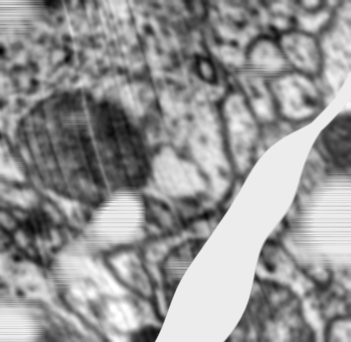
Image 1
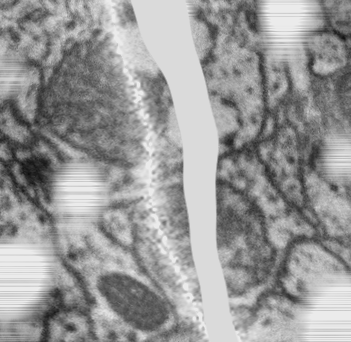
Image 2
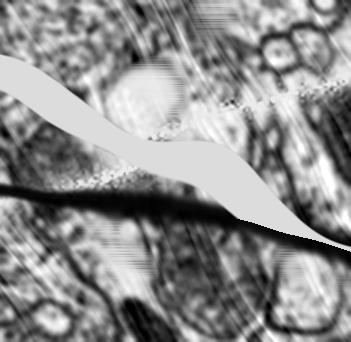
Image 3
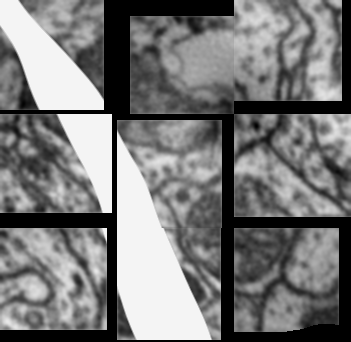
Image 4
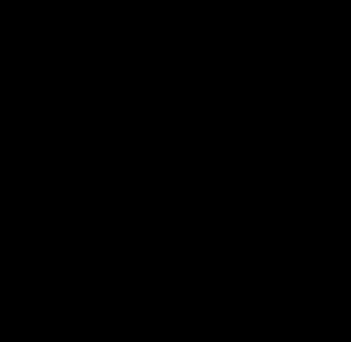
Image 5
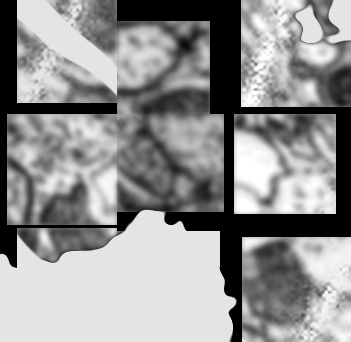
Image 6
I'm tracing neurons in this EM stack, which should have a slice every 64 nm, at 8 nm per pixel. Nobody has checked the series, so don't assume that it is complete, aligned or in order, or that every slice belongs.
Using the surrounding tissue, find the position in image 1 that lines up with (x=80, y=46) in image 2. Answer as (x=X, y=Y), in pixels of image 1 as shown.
(x=49, y=104)

